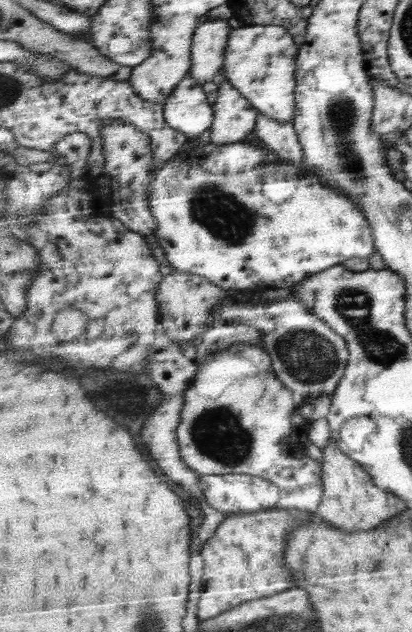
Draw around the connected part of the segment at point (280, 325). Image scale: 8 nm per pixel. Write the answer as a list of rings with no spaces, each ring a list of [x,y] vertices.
[[[289,295],[277,302],[247,302],[239,305],[232,298],[227,298],[215,306],[213,315],[217,315],[220,323],[255,325],[261,329],[264,348],[273,356],[274,369],[285,380],[285,384],[293,388],[297,403],[304,406],[313,403],[321,395],[334,395],[338,390],[351,359],[347,339],[315,311],[311,311],[299,297]]]

